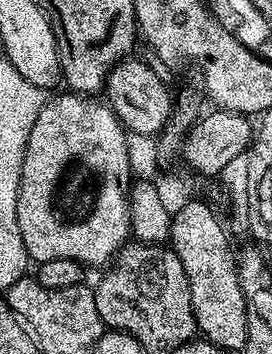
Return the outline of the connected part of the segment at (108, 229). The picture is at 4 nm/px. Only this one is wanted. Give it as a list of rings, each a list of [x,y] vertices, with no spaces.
[[[66,94],[48,98],[37,121],[33,121],[33,133],[29,133],[21,165],[17,225],[21,228],[21,241],[25,241],[28,260],[41,264],[65,257],[88,268],[102,268],[110,264],[130,236],[127,234],[131,231],[133,207],[129,202],[129,188],[133,174],[131,155],[127,152],[129,135],[106,102],[94,103],[94,98],[85,95]]]

